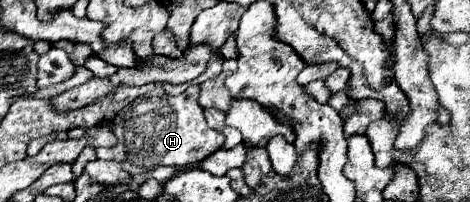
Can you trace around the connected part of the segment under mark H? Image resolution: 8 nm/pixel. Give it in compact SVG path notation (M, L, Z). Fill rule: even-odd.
M190 86L180 96L170 96L162 88L150 90L146 96L134 100L130 106L126 106L120 114L114 118L114 146L100 146L96 148L96 156L100 160L118 160L122 162L124 170L130 170L130 174L146 174L156 166L188 166L188 164L200 164L204 158L214 154L224 144L224 136L216 130L212 130L202 114L202 108L198 106L198 94L200 86Z

